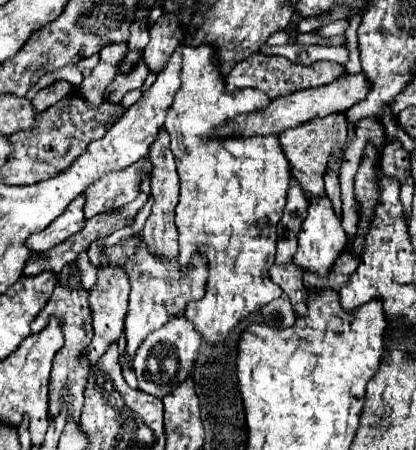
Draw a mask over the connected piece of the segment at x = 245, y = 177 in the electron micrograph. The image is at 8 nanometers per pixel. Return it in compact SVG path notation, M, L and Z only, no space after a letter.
M191 33L181 43L183 85L167 109L165 129L171 137L171 151L181 179L181 197L175 209L179 265L187 269L197 251L203 251L209 261L205 295L199 301L189 301L185 315L195 323L195 329L205 341L217 343L225 341L243 317L259 311L283 293L271 281L269 267L275 263L277 223L283 215L291 177L287 157L279 147L279 137L211 139L211 133L229 117L259 111L271 99L255 89L227 95L225 79L213 63L213 49L209 45L191 47L189 37Z

